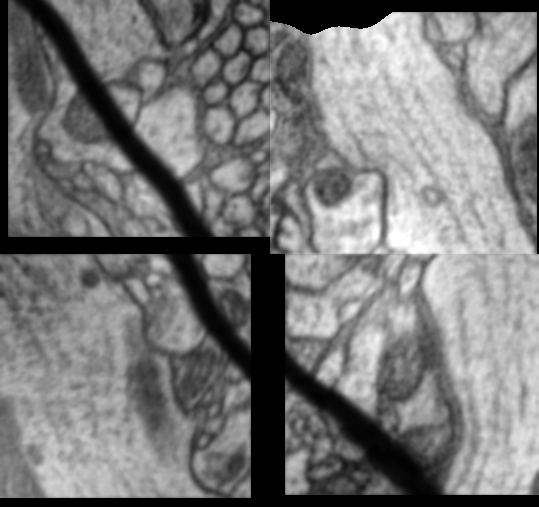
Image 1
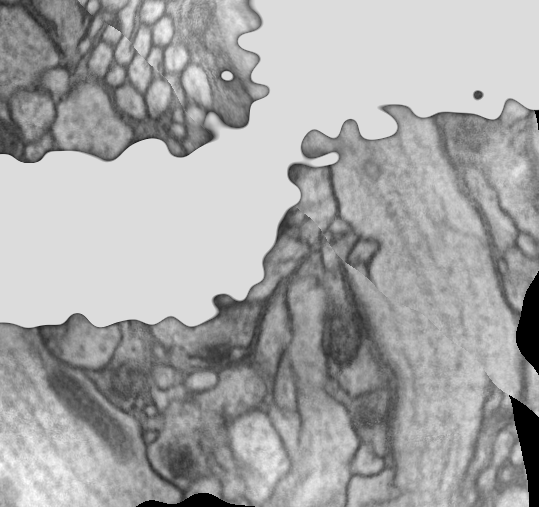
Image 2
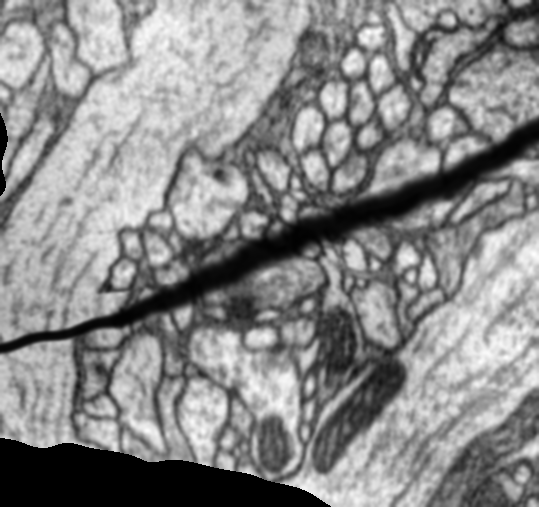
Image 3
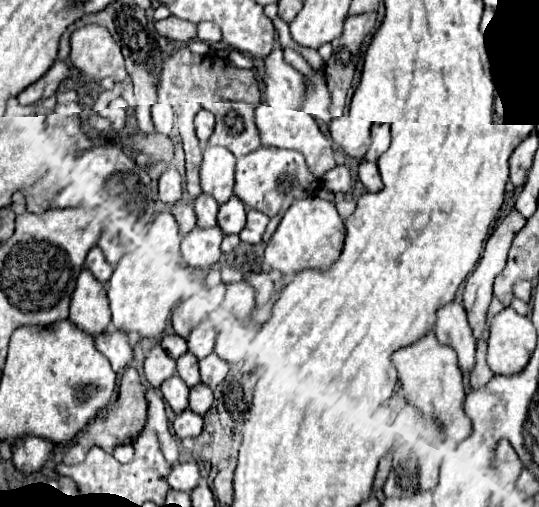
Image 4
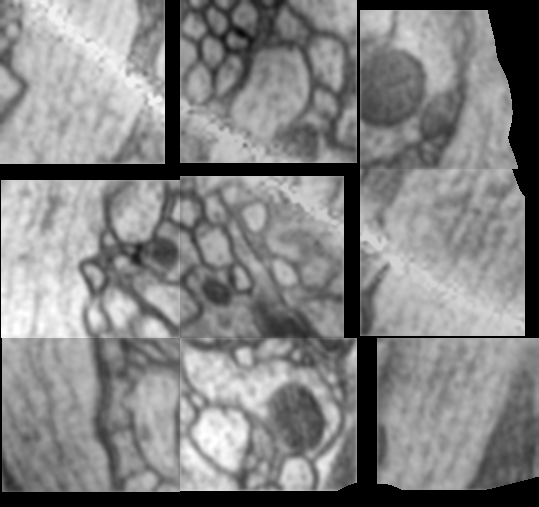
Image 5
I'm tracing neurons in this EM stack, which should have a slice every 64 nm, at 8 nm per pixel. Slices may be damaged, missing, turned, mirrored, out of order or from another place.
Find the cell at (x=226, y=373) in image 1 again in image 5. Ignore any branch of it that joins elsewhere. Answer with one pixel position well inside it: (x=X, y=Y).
(x=279, y=345)

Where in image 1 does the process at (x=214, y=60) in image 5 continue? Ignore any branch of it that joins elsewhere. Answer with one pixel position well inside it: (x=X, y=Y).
(x=243, y=95)

